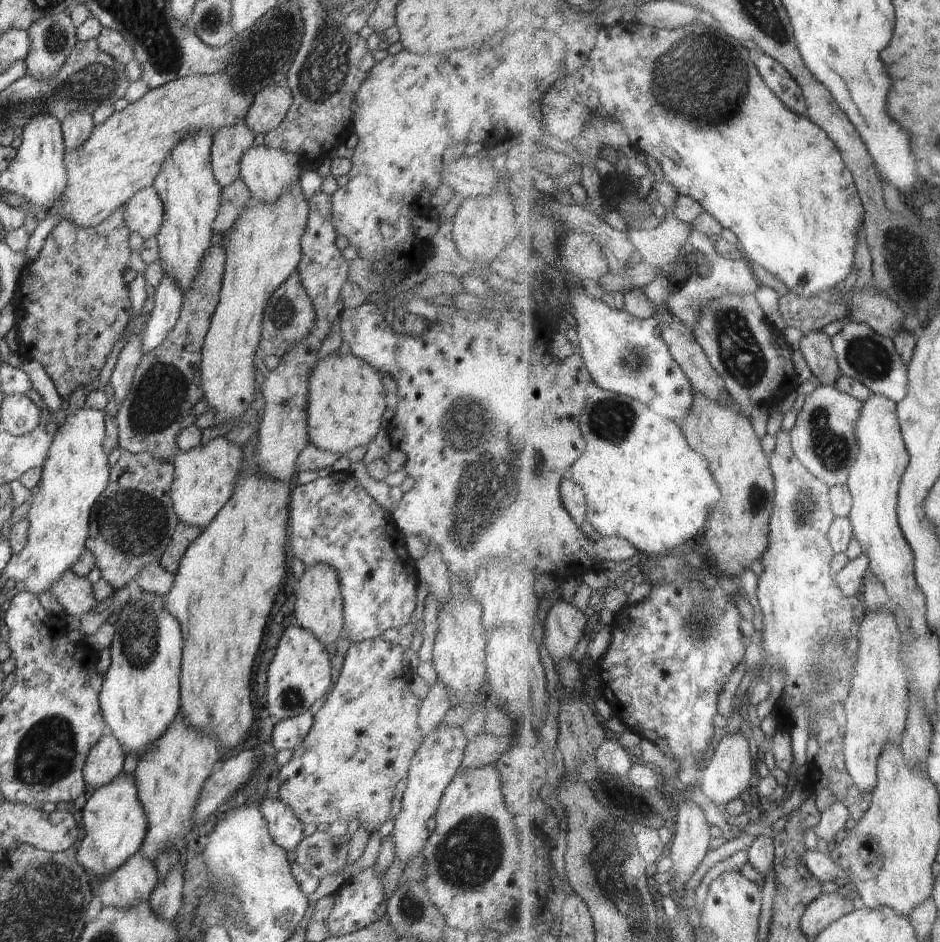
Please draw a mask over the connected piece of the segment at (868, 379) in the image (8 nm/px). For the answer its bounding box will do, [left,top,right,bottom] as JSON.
[833,320,909,403]

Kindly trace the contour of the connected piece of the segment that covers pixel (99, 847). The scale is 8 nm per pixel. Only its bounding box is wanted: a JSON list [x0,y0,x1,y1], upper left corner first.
[76,774,148,878]

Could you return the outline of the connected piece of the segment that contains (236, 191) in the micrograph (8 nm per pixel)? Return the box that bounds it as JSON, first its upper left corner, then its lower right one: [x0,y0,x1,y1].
[212,179,253,235]

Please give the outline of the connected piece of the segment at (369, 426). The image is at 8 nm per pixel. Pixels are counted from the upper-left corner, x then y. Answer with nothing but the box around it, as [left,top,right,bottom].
[306,351,388,456]

